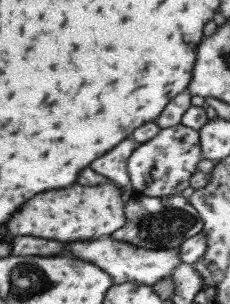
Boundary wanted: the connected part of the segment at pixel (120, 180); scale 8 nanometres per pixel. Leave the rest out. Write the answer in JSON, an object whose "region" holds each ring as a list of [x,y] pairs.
{"region":[[[128,137],[128,139],[118,143],[112,151],[104,153],[94,163],[90,163],[90,167],[94,171],[98,171],[106,179],[110,179],[116,186],[124,188],[126,197],[134,197],[136,195],[135,190],[131,187],[126,171],[126,161],[128,161],[128,156],[134,152],[135,147],[138,145],[138,143],[135,143]]]}

